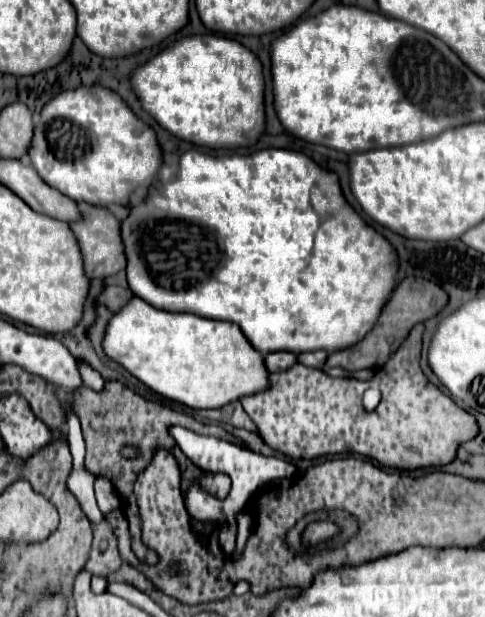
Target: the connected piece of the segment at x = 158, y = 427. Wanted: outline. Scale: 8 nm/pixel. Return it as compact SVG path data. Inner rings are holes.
M106 381L104 389L102 391L92 391L88 387L80 387L74 391L74 397L72 397L72 411L76 411L78 419L80 419L80 425L82 425L82 433L84 433L84 441L86 441L86 459L84 459L84 467L94 475L94 477L104 477L108 481L114 481L116 479L116 491L124 503L124 511L126 511L126 517L128 517L128 523L130 523L130 531L132 531L132 551L134 555L138 557L140 563L144 565L158 565L160 563L160 557L156 551L152 551L150 547L146 547L142 543L142 529L140 529L140 515L138 515L138 505L136 505L136 495L132 491L130 495L130 483L134 485L136 481L136 475L146 469L146 465L150 465L156 449L168 449L178 465L180 465L180 491L182 491L182 497L186 495L188 487L192 483L198 483L206 493L214 495L214 497L220 497L224 499L226 493L230 491L230 479L228 475L224 473L210 473L210 471L202 471L198 469L192 461L188 461L188 457L184 457L184 453L180 451L180 447L176 445L174 437L168 435L168 427L174 427L174 425L180 425L180 427L186 427L198 435L212 435L212 437L218 437L218 439L224 439L224 441L230 441L230 443L236 443L236 445L242 445L242 441L234 435L230 435L228 431L224 431L224 427L220 425L206 425L202 421L196 421L194 417L190 415L184 415L184 413L178 413L178 411L172 411L170 407L166 405L160 405L160 403L154 403L154 401L148 401L140 395L136 395L130 387L126 387L122 381ZM138 439L146 439L146 449L142 451L142 457L134 459L134 461L128 461L128 459L122 459L120 457L120 449L122 445L130 443L130 445L136 445Z

